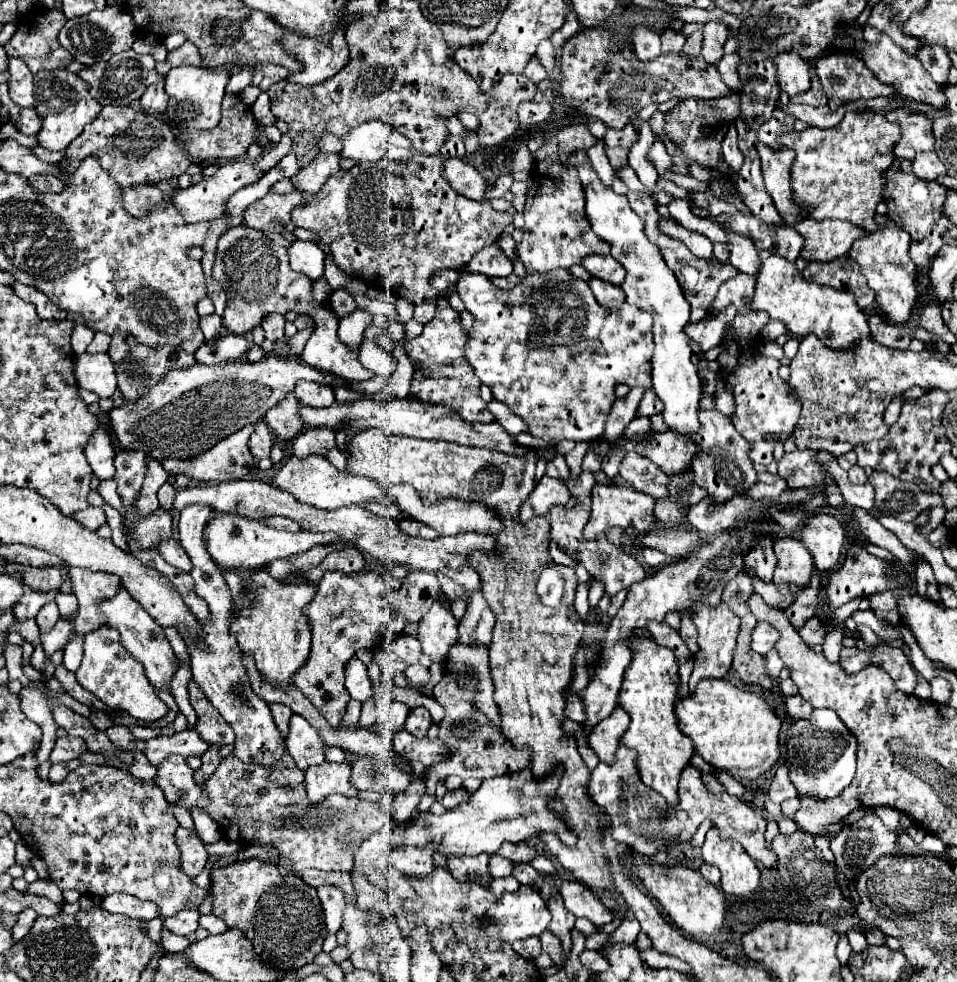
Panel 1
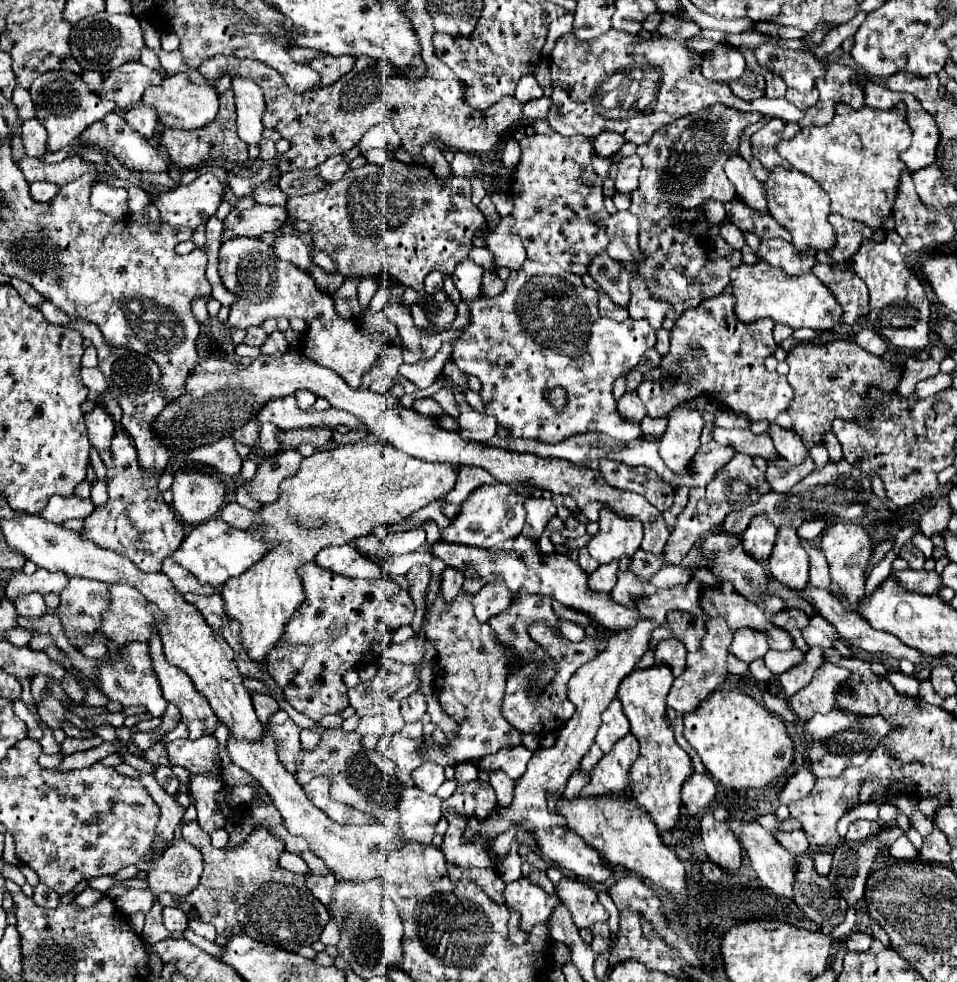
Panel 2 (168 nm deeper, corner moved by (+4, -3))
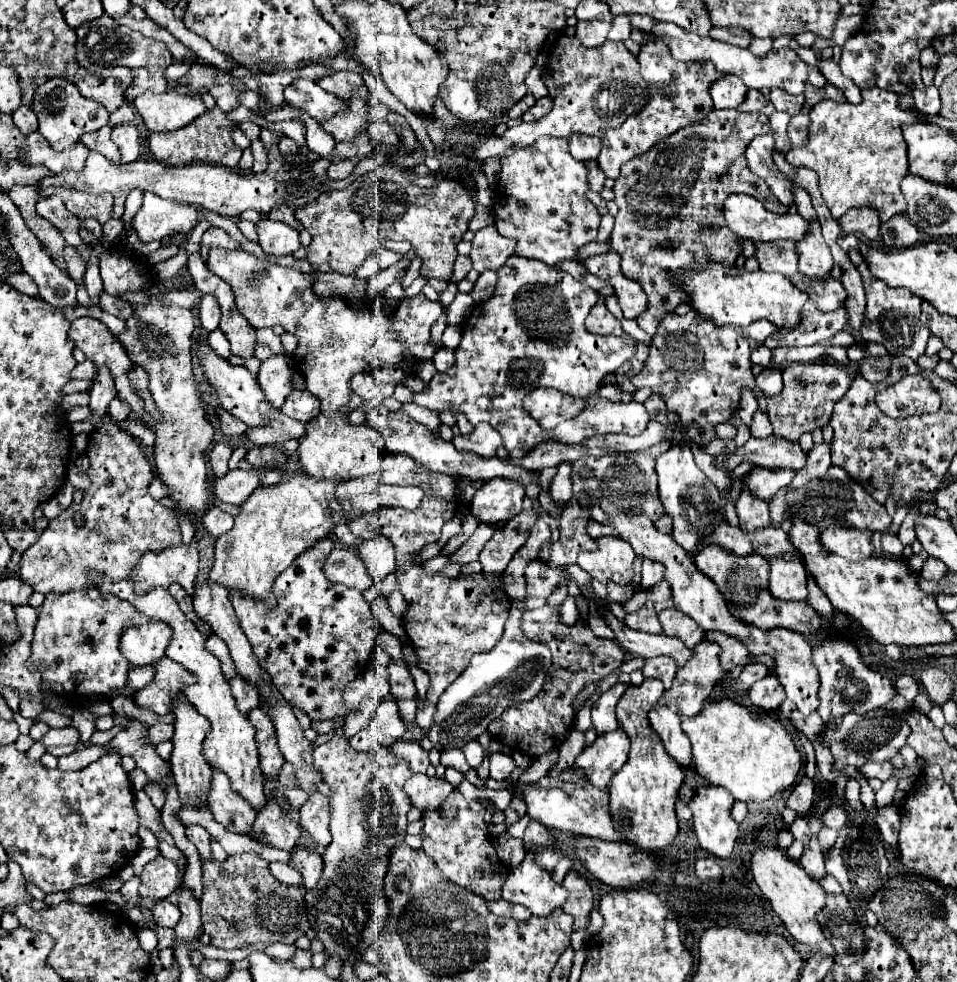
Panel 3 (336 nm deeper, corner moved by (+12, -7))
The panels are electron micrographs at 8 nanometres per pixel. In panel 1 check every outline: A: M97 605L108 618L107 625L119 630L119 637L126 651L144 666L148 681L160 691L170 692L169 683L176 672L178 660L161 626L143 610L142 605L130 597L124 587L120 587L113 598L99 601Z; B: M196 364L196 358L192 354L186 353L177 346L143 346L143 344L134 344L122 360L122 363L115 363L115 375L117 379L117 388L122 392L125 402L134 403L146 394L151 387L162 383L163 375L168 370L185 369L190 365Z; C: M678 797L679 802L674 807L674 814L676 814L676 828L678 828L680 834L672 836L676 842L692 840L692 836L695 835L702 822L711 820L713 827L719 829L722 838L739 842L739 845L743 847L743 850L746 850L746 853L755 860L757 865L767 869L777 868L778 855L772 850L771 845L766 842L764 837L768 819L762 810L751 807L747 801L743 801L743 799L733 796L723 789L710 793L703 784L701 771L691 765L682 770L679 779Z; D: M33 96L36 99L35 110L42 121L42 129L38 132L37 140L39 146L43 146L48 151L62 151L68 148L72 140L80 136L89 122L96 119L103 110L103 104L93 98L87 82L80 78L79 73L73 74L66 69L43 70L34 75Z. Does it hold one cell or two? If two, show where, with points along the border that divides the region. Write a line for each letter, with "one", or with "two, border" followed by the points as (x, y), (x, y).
A: one
B: one
C: one
D: one

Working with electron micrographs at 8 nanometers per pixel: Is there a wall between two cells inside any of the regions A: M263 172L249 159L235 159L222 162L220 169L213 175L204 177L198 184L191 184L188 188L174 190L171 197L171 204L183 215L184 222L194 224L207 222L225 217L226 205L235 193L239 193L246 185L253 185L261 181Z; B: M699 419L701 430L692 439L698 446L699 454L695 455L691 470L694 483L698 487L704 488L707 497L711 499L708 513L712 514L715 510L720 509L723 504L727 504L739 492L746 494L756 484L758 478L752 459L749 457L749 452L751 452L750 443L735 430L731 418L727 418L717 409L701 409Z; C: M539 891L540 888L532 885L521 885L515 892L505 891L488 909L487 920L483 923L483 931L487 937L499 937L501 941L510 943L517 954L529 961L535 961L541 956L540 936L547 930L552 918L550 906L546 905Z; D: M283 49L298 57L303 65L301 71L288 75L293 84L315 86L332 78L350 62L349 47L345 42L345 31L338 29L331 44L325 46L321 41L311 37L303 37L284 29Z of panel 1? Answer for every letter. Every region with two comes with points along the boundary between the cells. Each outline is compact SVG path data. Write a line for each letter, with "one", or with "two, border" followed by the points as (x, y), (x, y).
A: one
B: one
C: two, border (539, 937), (537, 935), (529, 935), (523, 939), (517, 939), (512, 944)
D: one

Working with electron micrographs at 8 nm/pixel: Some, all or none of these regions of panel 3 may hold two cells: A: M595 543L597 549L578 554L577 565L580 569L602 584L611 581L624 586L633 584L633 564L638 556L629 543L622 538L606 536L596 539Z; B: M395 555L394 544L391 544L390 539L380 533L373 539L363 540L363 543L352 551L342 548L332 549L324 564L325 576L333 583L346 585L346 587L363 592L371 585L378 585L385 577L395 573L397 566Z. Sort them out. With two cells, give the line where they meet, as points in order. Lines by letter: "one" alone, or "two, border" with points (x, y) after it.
A: one
B: two, border (354, 549), (365, 566), (366, 574), (373, 583)

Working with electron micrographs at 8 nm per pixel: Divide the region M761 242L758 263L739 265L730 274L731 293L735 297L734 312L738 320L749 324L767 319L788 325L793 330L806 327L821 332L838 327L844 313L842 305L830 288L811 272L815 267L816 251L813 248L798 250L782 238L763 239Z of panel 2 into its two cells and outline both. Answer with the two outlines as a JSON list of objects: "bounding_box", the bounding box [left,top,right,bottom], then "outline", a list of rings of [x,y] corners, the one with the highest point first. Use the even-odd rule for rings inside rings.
[{"bounding_box":[757,238,815,276],"outline":[[[769,238],[761,240],[757,257],[767,261],[772,266],[780,267],[789,275],[798,276],[811,272],[815,267],[815,253],[813,248],[798,250],[791,242],[782,238]]]},{"bounding_box":[730,259,844,332],"outline":[[[762,259],[757,262],[755,265],[739,265],[730,274],[731,293],[735,297],[734,312],[739,321],[749,324],[767,319],[788,325],[793,330],[806,327],[821,332],[840,325],[844,313],[842,305],[816,274],[806,272],[793,276]]]}]

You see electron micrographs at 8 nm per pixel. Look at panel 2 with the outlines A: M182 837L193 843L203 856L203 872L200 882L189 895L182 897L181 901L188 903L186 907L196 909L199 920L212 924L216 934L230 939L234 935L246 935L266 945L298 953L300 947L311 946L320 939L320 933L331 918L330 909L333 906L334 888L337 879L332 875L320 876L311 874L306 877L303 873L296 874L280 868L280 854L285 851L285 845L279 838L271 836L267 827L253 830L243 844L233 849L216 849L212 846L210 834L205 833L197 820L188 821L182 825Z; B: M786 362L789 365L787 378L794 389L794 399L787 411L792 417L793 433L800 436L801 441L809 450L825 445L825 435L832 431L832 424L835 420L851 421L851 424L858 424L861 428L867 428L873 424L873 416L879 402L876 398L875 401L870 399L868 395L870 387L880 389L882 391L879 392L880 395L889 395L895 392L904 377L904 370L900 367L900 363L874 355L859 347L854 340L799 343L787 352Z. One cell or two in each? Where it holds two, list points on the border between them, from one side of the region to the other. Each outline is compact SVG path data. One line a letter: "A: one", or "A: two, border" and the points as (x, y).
A: two, border (306, 877), (307, 888), (329, 909)
B: one

